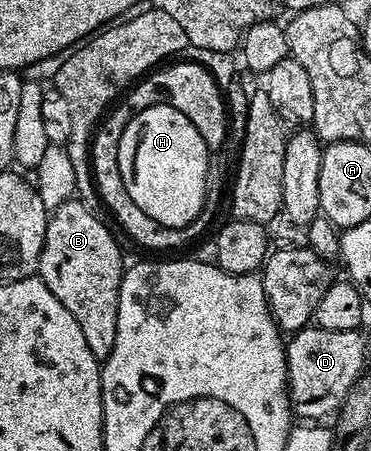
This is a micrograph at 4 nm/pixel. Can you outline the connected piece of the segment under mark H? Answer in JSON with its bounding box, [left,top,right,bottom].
[119,104,211,230]

